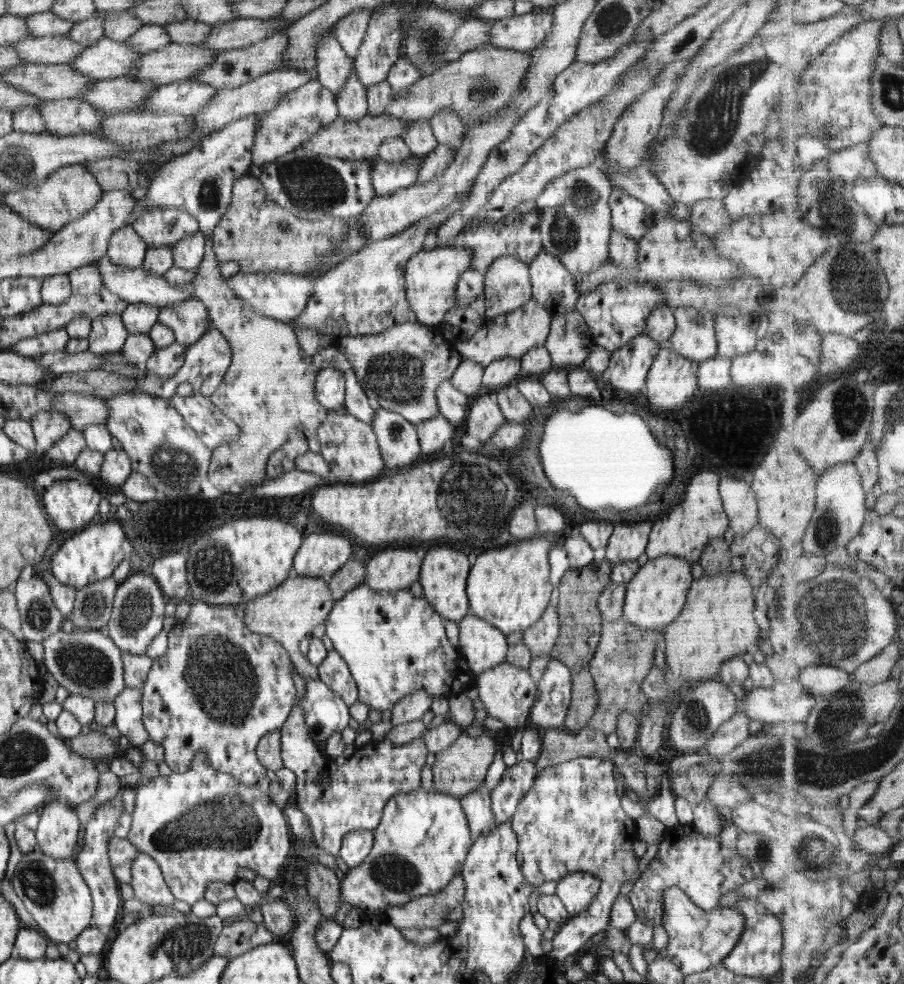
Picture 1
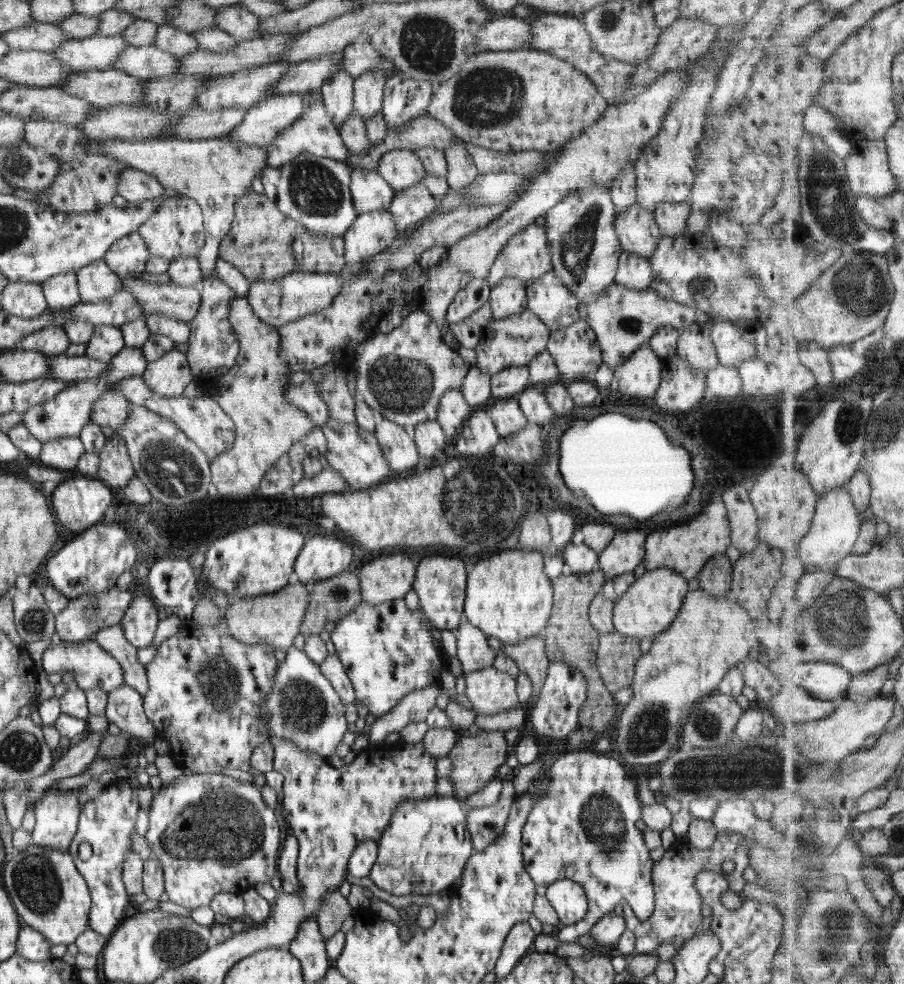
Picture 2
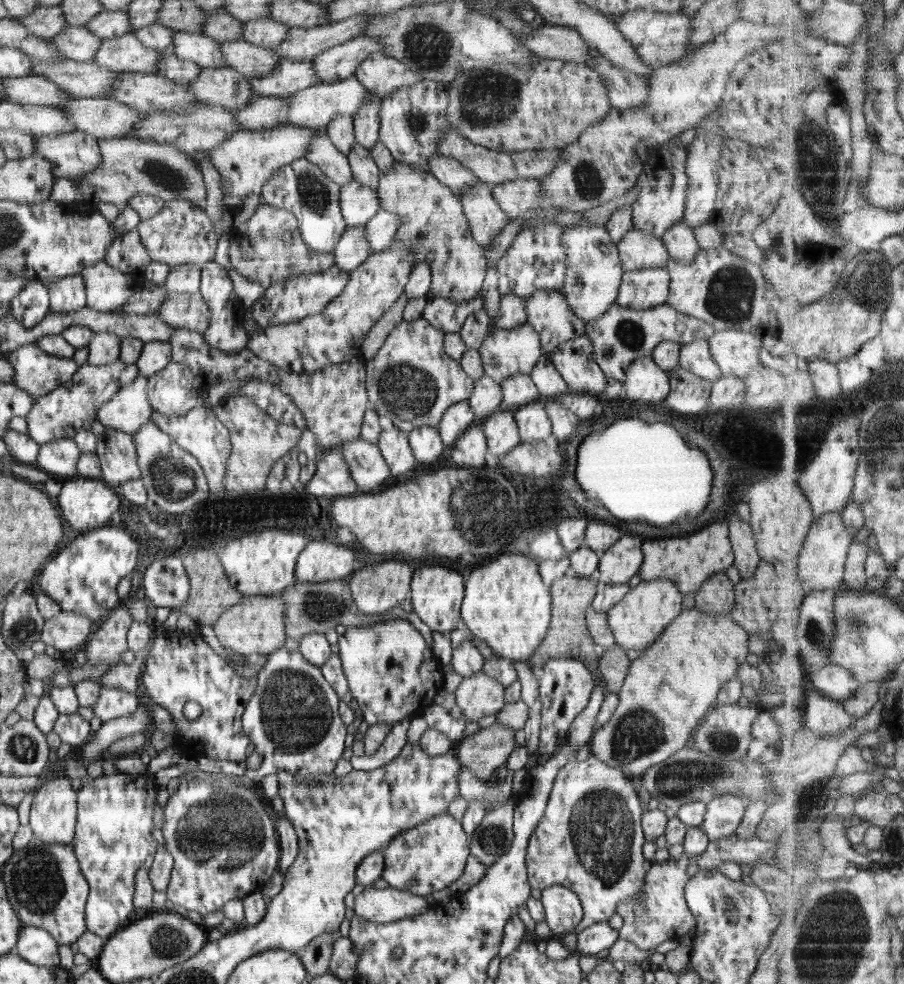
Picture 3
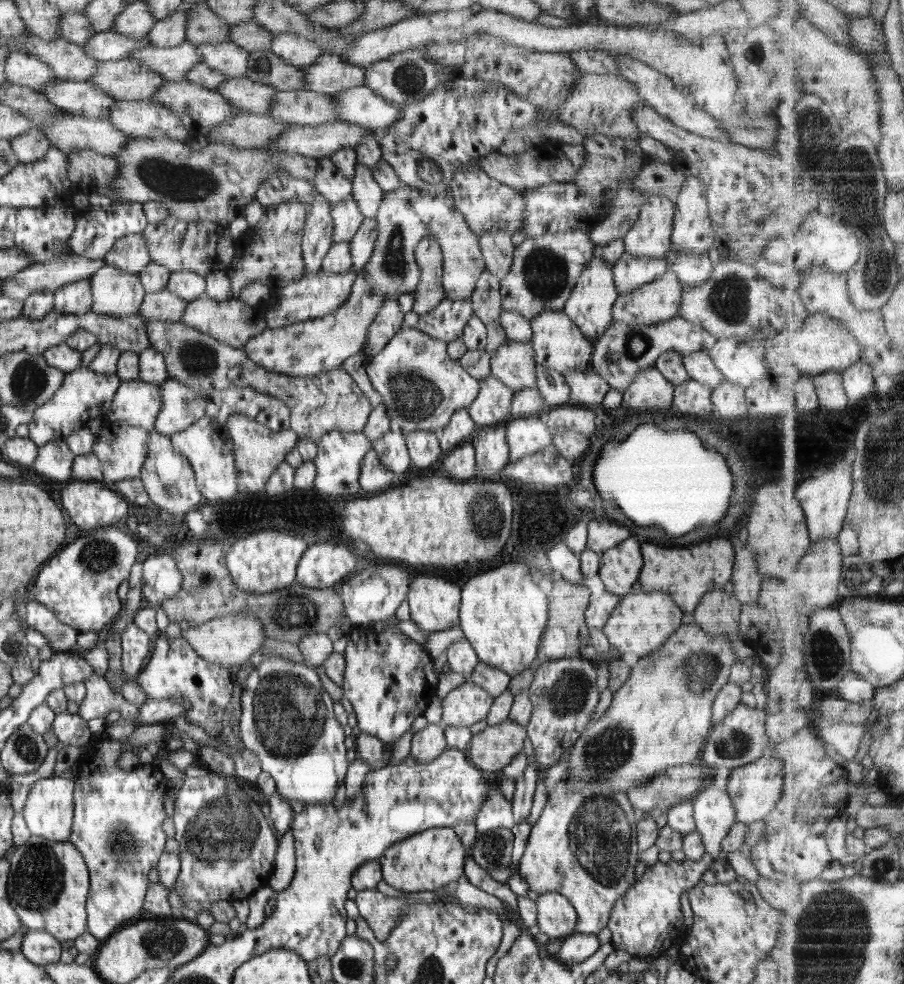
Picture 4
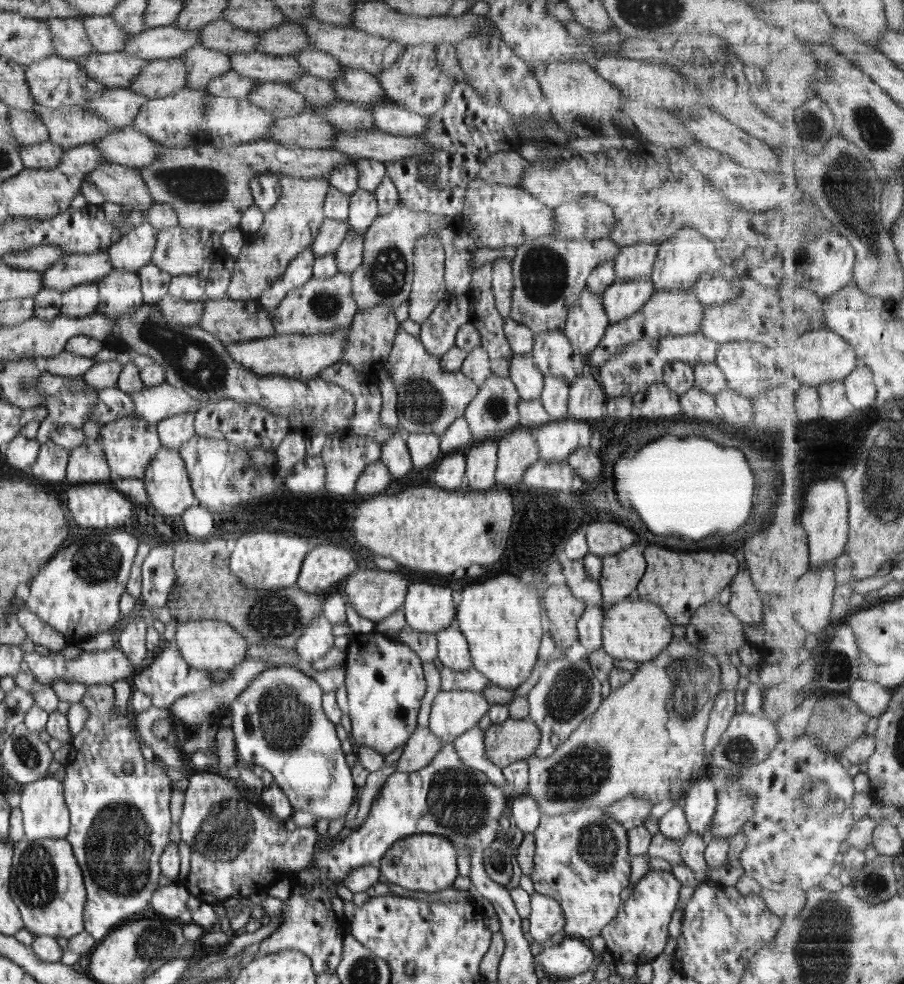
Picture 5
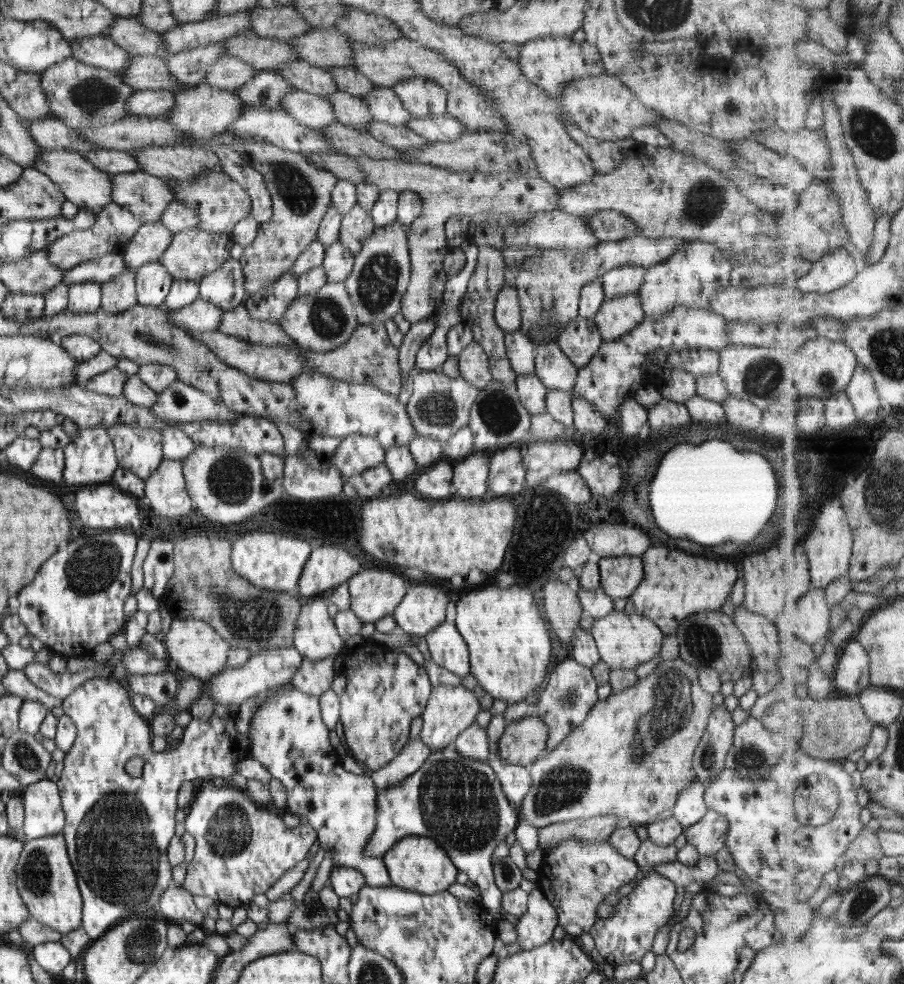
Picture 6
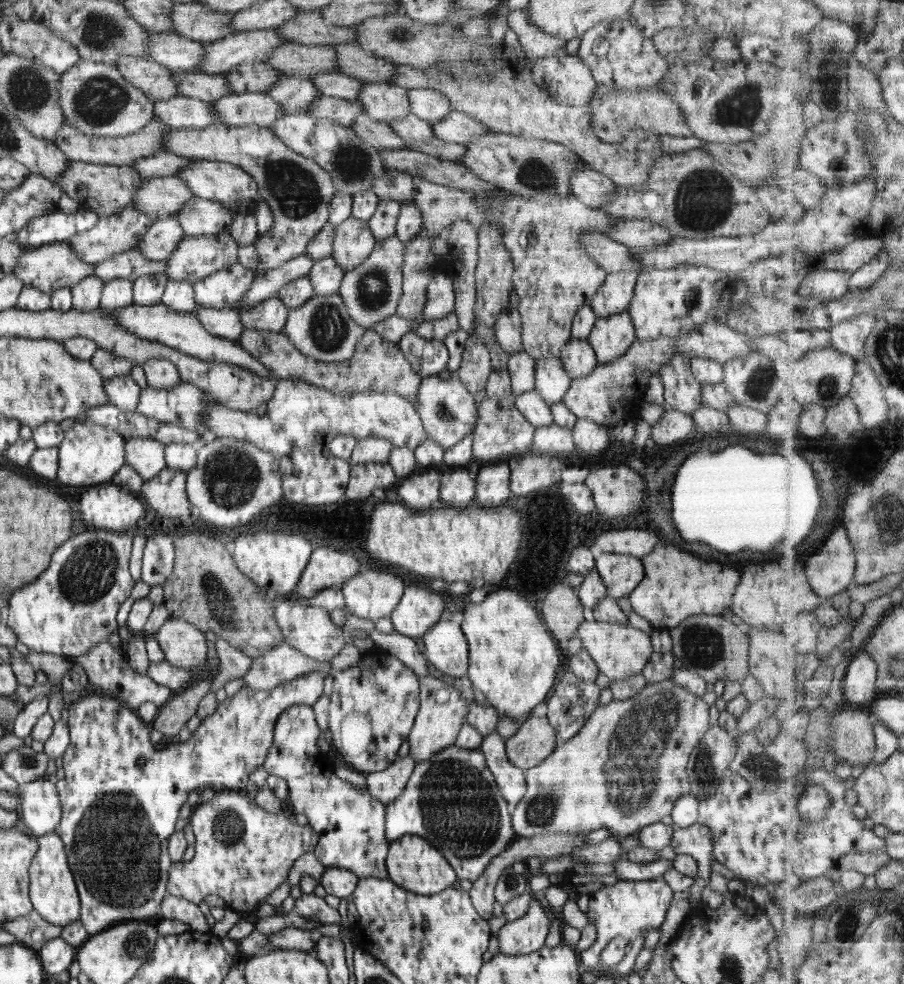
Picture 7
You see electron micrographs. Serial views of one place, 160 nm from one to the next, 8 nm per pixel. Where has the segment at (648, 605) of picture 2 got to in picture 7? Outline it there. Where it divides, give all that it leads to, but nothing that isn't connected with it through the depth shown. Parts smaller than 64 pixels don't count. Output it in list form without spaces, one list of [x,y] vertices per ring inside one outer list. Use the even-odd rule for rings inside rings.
[[[591,618],[582,623],[576,632],[582,641],[582,648],[586,648],[597,664],[599,671],[612,680],[624,680],[641,674],[645,664],[652,656],[650,635],[628,625],[611,624],[594,621]]]

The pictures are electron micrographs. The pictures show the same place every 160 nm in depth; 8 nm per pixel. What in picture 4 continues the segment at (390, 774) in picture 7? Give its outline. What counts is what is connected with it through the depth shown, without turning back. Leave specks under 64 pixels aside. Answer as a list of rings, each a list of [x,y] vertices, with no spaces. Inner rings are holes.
[[[432,723],[413,734],[410,756],[420,764],[426,764],[441,756],[447,749],[444,726]]]

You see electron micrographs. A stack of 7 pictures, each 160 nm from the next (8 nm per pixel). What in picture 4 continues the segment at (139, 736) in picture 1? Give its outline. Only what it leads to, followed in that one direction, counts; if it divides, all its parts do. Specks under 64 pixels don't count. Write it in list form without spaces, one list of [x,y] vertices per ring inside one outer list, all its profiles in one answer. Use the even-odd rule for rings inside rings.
[[[93,674],[84,682],[87,693],[79,703],[78,714],[86,721],[106,717],[112,710],[118,710],[121,718],[134,719],[139,716],[139,707],[134,706],[121,693],[115,693],[104,676]]]

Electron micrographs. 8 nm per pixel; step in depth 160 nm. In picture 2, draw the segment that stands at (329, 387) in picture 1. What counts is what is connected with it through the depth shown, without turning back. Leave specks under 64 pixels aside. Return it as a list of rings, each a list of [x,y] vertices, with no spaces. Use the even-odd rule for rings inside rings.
[[[310,379],[299,385],[292,384],[286,387],[283,395],[288,404],[305,410],[316,427],[323,427],[329,419],[328,407],[319,391],[319,384],[315,384],[313,380]]]

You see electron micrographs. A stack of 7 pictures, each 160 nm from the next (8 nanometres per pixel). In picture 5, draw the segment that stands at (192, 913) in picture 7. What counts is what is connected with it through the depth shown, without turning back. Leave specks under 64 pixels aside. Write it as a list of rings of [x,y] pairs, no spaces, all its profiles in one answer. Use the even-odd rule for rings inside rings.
[[[172,882],[171,885],[160,886],[154,891],[150,906],[160,915],[178,920],[178,916],[186,909],[190,895],[184,883]]]

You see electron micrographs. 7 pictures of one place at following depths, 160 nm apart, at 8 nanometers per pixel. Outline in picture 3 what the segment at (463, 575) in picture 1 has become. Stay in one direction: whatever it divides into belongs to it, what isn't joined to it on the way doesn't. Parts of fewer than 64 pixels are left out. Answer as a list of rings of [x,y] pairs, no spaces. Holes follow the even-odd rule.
[[[438,566],[415,568],[411,580],[410,600],[414,612],[432,631],[449,634],[456,628],[461,618],[461,605],[464,598],[465,580],[458,571]]]

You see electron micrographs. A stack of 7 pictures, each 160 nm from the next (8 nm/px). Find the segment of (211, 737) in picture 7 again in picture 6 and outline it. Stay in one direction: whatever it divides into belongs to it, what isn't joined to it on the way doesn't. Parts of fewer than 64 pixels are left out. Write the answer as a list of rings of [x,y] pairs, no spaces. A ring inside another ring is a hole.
[[[336,655],[317,661],[303,658],[300,668],[291,678],[291,684],[300,692],[319,697],[332,686],[335,657]],[[112,677],[88,679],[61,702],[64,714],[74,721],[75,727],[77,728],[76,740],[64,756],[64,768],[60,779],[57,781],[57,787],[61,796],[62,810],[65,814],[65,825],[61,833],[64,835],[68,856],[72,863],[72,868],[76,873],[78,888],[83,898],[81,928],[85,930],[90,939],[96,940],[101,938],[104,934],[108,933],[110,929],[119,925],[121,921],[136,917],[138,914],[144,914],[148,908],[157,908],[159,898],[172,884],[173,880],[173,866],[170,864],[167,850],[171,838],[174,836],[174,826],[176,824],[174,815],[177,810],[176,796],[178,796],[178,789],[184,782],[196,780],[196,778],[201,782],[212,780],[213,778],[223,778],[226,782],[231,783],[232,776],[238,773],[238,768],[236,767],[238,766],[238,762],[249,757],[248,745],[251,744],[251,740],[247,734],[250,732],[253,716],[255,712],[257,712],[257,708],[259,708],[259,700],[261,700],[260,695],[247,698],[242,702],[237,711],[233,711],[224,718],[220,718],[214,714],[208,718],[208,720],[193,718],[184,728],[185,731],[179,742],[179,748],[164,752],[153,752],[151,750],[152,735],[147,722],[143,719],[143,716],[140,716],[140,714],[134,710],[126,687],[120,681],[114,680]],[[135,756],[142,757],[142,760],[144,760],[143,773],[137,778],[128,775],[124,769],[126,762]]]

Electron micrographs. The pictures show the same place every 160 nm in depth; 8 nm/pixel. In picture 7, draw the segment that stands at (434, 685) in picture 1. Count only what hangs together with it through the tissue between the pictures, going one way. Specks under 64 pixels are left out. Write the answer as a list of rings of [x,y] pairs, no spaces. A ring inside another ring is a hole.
[[[374,649],[362,654],[356,666],[336,672],[333,678],[334,686],[329,696],[327,716],[327,726],[332,732],[332,744],[342,758],[358,772],[367,774],[386,770],[398,758],[399,748],[407,740],[415,723],[415,716],[420,706],[419,677],[397,656]]]

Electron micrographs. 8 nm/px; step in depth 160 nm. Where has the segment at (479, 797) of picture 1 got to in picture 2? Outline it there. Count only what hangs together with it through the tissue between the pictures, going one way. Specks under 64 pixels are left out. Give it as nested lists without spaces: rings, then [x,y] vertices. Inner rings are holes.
[[[513,772],[502,782],[498,800],[490,806],[470,808],[467,814],[467,831],[475,852],[481,852],[502,836],[508,815],[517,796],[512,781]]]

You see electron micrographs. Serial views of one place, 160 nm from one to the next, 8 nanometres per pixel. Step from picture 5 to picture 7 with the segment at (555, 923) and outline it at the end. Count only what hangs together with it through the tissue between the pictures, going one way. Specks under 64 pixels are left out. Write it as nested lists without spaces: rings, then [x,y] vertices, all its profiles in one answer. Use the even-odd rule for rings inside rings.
[[[533,895],[528,912],[513,921],[508,921],[498,932],[500,954],[519,956],[537,952],[545,946],[551,926],[551,915]]]

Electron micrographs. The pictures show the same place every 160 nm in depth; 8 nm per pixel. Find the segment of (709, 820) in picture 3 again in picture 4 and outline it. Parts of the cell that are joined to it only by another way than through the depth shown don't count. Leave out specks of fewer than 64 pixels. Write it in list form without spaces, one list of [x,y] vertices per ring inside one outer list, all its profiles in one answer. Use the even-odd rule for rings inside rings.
[[[704,785],[692,798],[695,830],[703,838],[705,852],[713,858],[721,854],[721,842],[736,823],[731,797],[714,785]]]

